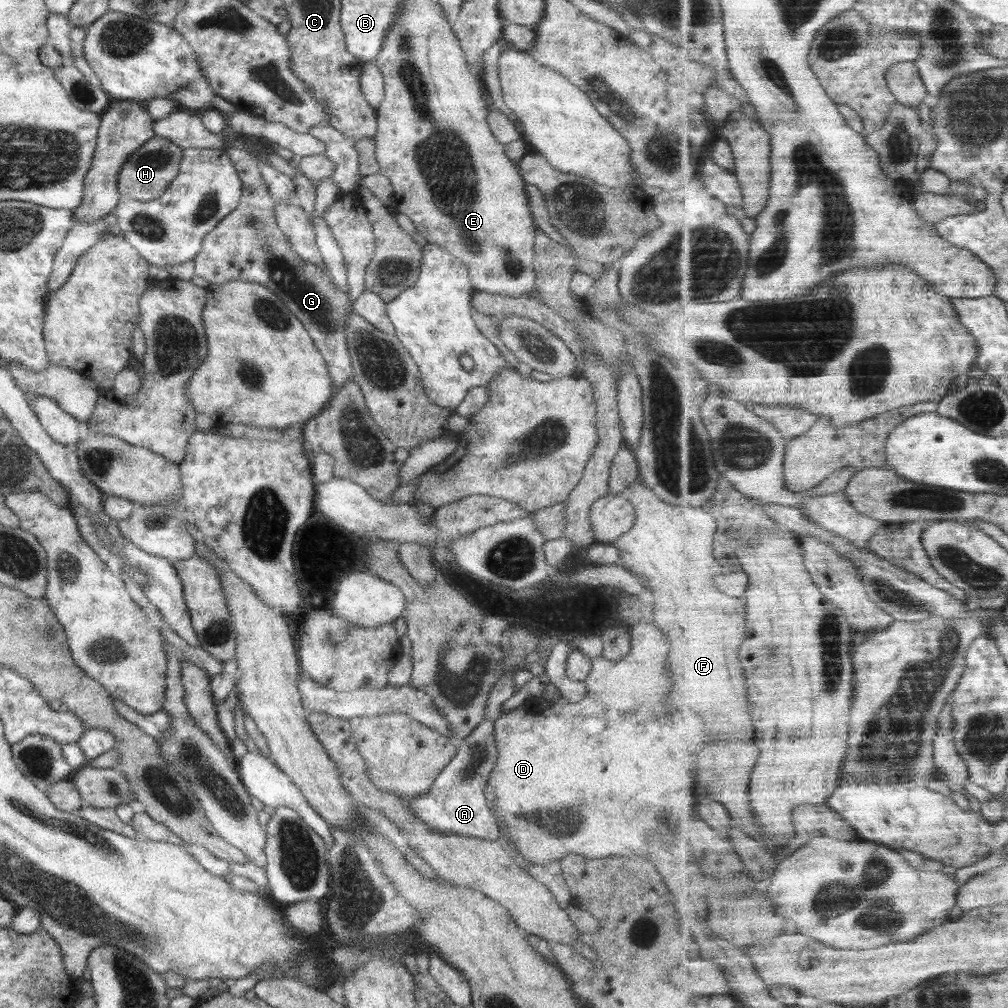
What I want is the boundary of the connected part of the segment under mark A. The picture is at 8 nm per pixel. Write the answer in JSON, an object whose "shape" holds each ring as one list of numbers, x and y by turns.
{"shape":[[484,719,463,740,457,742,457,751,454,758,440,771,434,779,429,791,409,799,409,810,415,814,428,829,434,829,436,833,446,835,458,835,458,837,474,837,476,839,497,841,499,838,499,826,490,810,485,795,485,786,489,782,490,773,496,764,498,749,495,743,495,722,492,719]]}

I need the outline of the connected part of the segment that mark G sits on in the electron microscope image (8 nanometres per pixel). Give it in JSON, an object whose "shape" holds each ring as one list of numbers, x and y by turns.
{"shape":[[228,147,226,154,228,154,242,181,240,202,230,214,226,215,208,234,204,235,201,249,193,260,195,262,195,276,202,276,209,283,222,284,231,280,244,280,246,282,257,282,270,288,286,304,290,312,302,322,302,326,306,328,310,339,314,340,320,355,328,364,333,387,340,388,342,384,346,384,346,380,353,379,350,354,348,354,348,346,346,346,347,314,349,314,351,308,353,309,353,301,349,299,348,294,336,286,330,275,325,275,318,267,315,267,315,264,302,260,293,251,286,235,277,225,275,219,277,202,270,194,267,184,260,174,259,161,256,156,236,147]]}

